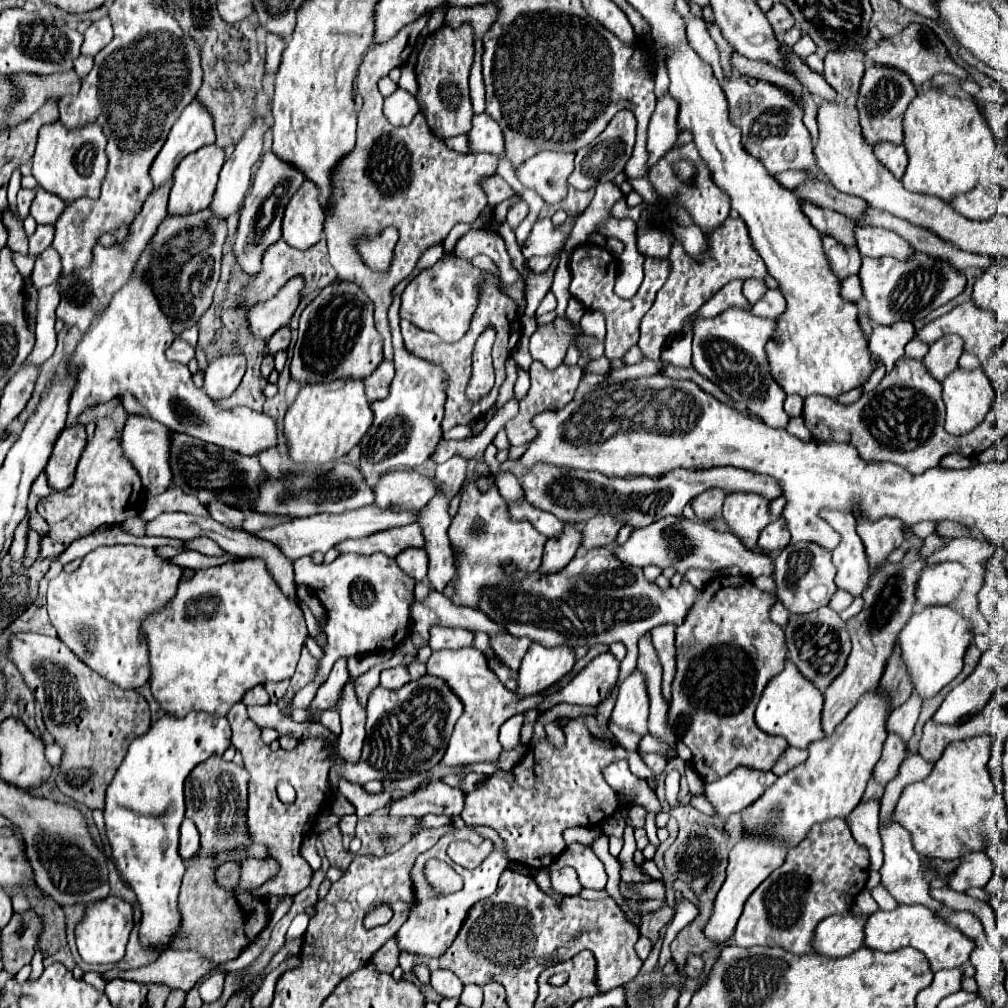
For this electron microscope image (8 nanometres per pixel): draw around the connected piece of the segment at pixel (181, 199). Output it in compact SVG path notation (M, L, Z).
M208 145L204 149L198 149L196 153L190 153L180 161L180 165L174 171L174 185L170 189L168 197L168 215L190 215L200 209L206 209L212 201L218 173L224 165L224 151L216 145Z

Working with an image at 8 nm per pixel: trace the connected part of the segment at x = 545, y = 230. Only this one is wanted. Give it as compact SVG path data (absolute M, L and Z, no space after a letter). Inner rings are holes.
M570 215L562 225L554 225L550 219L538 219L528 241L521 246L522 254L526 259L546 255L554 257L558 251L562 251L576 221L578 215Z

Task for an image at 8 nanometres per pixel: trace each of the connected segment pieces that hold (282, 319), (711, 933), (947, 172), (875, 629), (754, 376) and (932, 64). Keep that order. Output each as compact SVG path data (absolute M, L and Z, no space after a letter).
M292 277L274 299L266 303L258 303L256 307L250 309L250 325L252 333L256 337L268 339L272 333L276 333L280 327L286 327L296 311L296 307L302 301L302 291L304 291L304 277Z
M742 837L734 849L730 851L730 859L728 859L728 867L726 867L726 881L720 887L716 901L714 901L714 909L712 915L704 927L704 935L708 941L712 941L714 945L722 945L726 943L732 935L734 935L734 927L738 917L742 915L744 903L746 899L752 895L752 891L774 871L784 863L786 857L786 847L780 843L770 843L764 839L754 839L754 837Z
M924 87L908 105L904 115L904 147L908 149L908 167L900 179L908 191L936 195L944 201L976 187L980 171L996 157L996 137L990 131L978 103L972 97L950 97L942 89Z
M908 549L902 563L898 565L886 563L870 577L868 587L862 593L864 609L846 621L846 629L852 639L852 653L848 655L844 671L824 691L824 709L822 709L824 735L832 735L836 725L852 711L852 707L856 707L860 697L878 687L886 661L896 647L896 637L906 627L910 615L914 613L912 611L916 603L914 589L922 569L924 569L924 559L918 557L918 551Z
M736 307L714 319L700 319L694 325L692 363L700 375L714 381L736 403L758 413L768 427L784 427L788 423L788 415L782 407L786 393L776 379L772 379L766 357L766 343L772 339L772 331L776 331L776 321L754 317L750 311Z
M910 23L908 27L904 27L898 35L892 35L892 37L886 37L882 39L872 51L868 51L868 55L872 57L874 63L878 65L890 65L890 67L898 67L900 71L908 73L910 79L920 87L924 85L926 81L930 81L934 75L938 73L948 73L948 75L954 75L958 77L960 81L968 79L968 71L962 69L958 63L954 63L944 47L944 43L938 39L938 35L930 29L930 27L924 27L920 23Z

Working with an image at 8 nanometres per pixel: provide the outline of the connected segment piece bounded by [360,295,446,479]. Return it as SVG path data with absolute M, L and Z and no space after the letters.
M401 296L393 298L392 305L388 309L388 323L392 331L392 345L394 345L394 365L396 365L396 377L390 385L390 393L386 399L374 401L374 423L370 431L364 435L360 447L362 447L362 467L360 473L370 479L378 477L388 471L396 471L402 467L416 467L422 465L430 453L436 449L442 429L442 405L444 405L444 371L412 353L406 351L400 335L400 317L398 317L401 305Z

